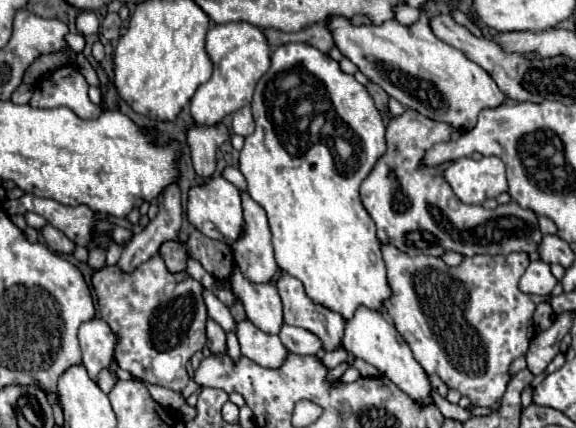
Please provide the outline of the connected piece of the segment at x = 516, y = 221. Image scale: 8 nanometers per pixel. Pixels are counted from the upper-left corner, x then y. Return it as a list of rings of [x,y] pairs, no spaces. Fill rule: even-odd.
[[[411,108],[401,116],[391,116],[385,130],[387,150],[361,184],[361,200],[375,220],[377,238],[383,244],[389,242],[397,246],[409,256],[441,256],[443,250],[455,250],[463,256],[535,252],[543,236],[533,210],[521,208],[513,200],[495,210],[463,204],[451,194],[451,186],[447,186],[447,180],[443,178],[443,166],[449,166],[451,162],[419,166],[423,154],[437,142],[447,142],[451,132],[453,126],[447,126],[447,122],[435,122]],[[427,234],[433,236],[433,242]]]

